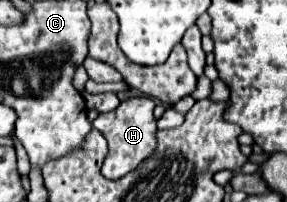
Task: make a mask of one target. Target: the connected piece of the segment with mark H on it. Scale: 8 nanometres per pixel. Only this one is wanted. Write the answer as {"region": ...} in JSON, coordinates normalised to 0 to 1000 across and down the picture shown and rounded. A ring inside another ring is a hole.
{"region":[[[449,485],[443,505],[422,505],[422,525],[394,554],[373,564],[345,564],[324,604],[324,634],[345,644],[380,723],[380,752],[359,792],[359,832],[352,861],[380,891],[408,891],[429,881],[436,861],[449,861],[456,842],[470,842],[505,782],[519,782],[519,762],[533,762],[533,743],[547,733],[547,614],[533,584],[533,535],[540,515],[519,485]]]}

